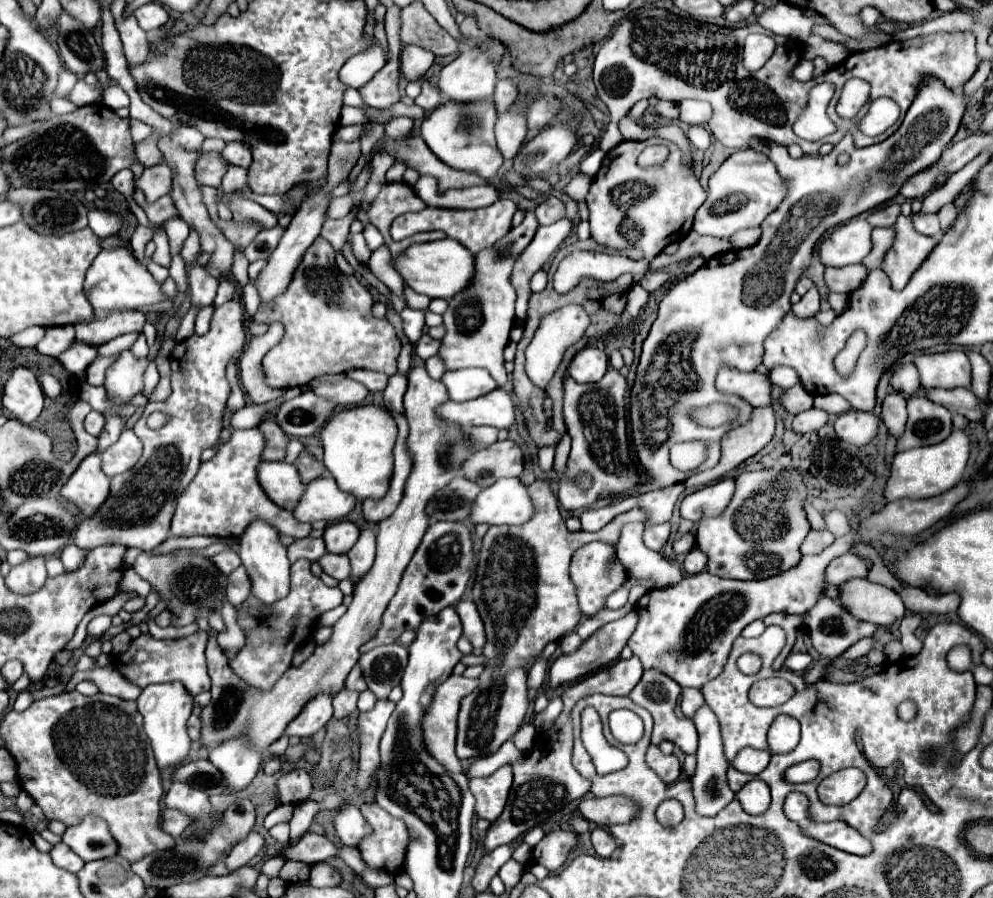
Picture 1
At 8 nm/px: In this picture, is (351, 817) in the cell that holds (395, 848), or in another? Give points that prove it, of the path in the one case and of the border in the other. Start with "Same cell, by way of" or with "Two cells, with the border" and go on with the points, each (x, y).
Two cells, with the border (357, 848), (359, 841), (370, 832), (370, 827), (367, 821), (365, 821), (360, 808)

